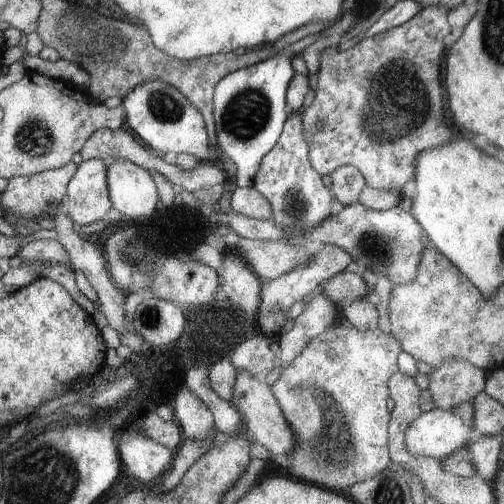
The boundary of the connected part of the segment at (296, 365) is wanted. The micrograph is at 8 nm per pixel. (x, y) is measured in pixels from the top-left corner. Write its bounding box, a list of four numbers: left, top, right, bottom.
[269,324,403,496]

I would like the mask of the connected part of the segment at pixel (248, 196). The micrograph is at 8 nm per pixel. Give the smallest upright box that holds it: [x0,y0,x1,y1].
[229,188,271,220]

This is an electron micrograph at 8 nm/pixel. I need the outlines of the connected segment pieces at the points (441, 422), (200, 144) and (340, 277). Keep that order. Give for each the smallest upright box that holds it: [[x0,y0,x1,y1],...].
[[405,410,469,460],[121,80,217,162],[319,272,373,304]]

